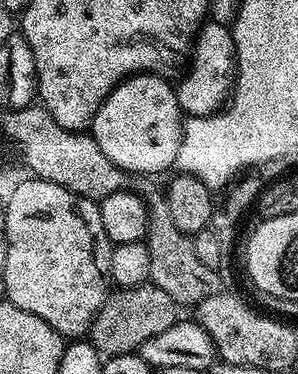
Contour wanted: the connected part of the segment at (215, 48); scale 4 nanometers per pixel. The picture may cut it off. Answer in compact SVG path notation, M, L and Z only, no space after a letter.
M208 18L197 27L186 71L180 78L180 84L177 83L175 89L181 113L188 116L210 116L220 111L229 99L236 78L236 47L229 25Z

